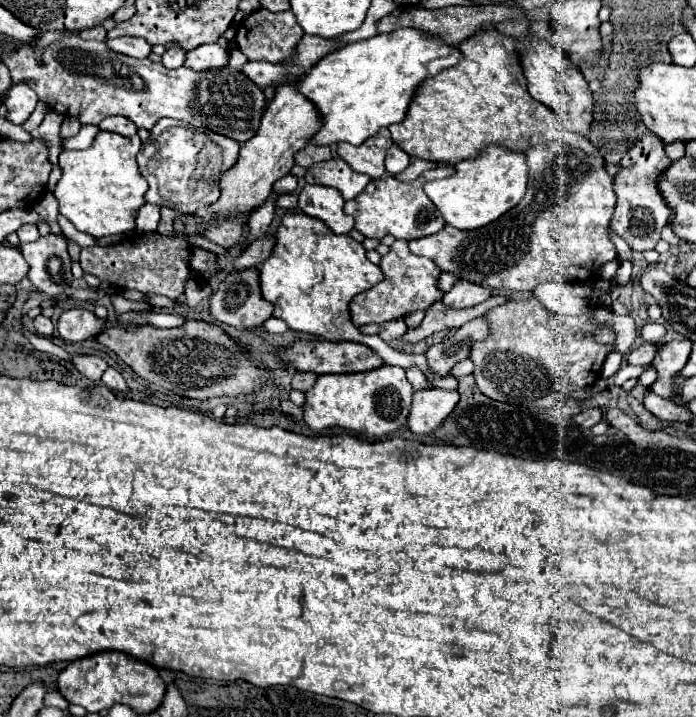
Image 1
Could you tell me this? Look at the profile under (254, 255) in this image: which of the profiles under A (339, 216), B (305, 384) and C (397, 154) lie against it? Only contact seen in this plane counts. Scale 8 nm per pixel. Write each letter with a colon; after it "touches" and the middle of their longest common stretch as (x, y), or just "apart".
A: apart
B: apart
C: apart

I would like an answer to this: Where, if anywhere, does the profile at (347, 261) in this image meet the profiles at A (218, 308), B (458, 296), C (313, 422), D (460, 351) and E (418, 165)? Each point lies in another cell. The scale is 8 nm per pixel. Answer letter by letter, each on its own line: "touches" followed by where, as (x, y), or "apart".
A: touches (262, 295)
B: apart
C: touches (394, 364)
D: touches (426, 364)
E: apart

